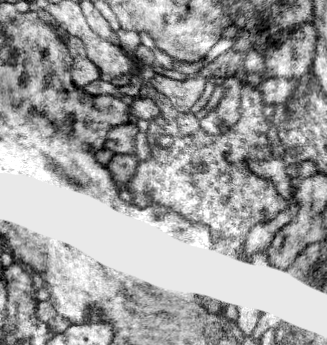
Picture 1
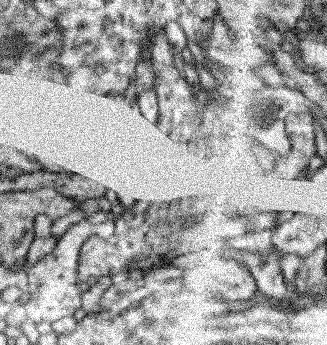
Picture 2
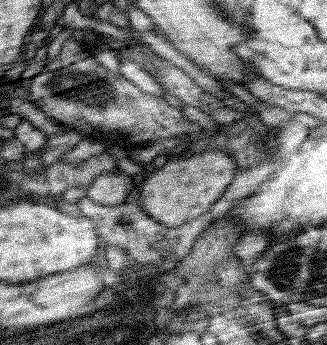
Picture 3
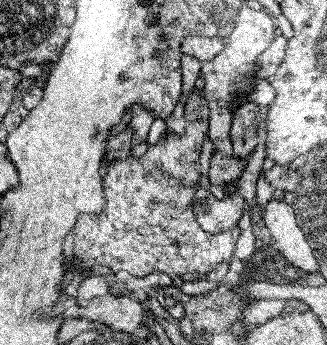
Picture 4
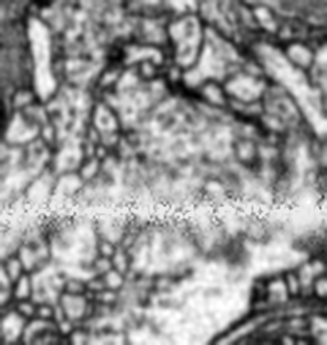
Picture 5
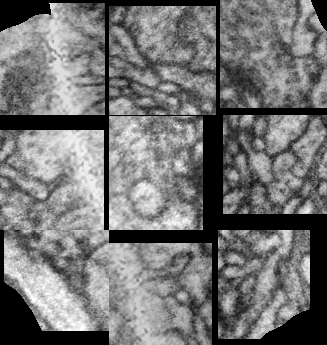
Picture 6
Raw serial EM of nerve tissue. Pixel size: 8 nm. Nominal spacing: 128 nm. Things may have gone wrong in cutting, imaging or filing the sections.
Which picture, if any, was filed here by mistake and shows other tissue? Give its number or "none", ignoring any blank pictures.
3

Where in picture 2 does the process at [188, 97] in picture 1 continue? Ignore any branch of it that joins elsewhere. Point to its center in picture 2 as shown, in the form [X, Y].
[54, 281]

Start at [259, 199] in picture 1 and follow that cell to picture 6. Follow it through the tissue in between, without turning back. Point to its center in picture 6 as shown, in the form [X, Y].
[121, 138]

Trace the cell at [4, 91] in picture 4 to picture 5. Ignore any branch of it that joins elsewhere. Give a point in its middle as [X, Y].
[326, 289]

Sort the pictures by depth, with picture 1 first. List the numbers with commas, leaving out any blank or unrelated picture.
1, 4, 5, 2, 6

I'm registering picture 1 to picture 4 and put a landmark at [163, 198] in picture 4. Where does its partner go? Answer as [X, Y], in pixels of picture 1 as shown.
[188, 156]

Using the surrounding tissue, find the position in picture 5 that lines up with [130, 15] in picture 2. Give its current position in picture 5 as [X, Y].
[94, 43]

